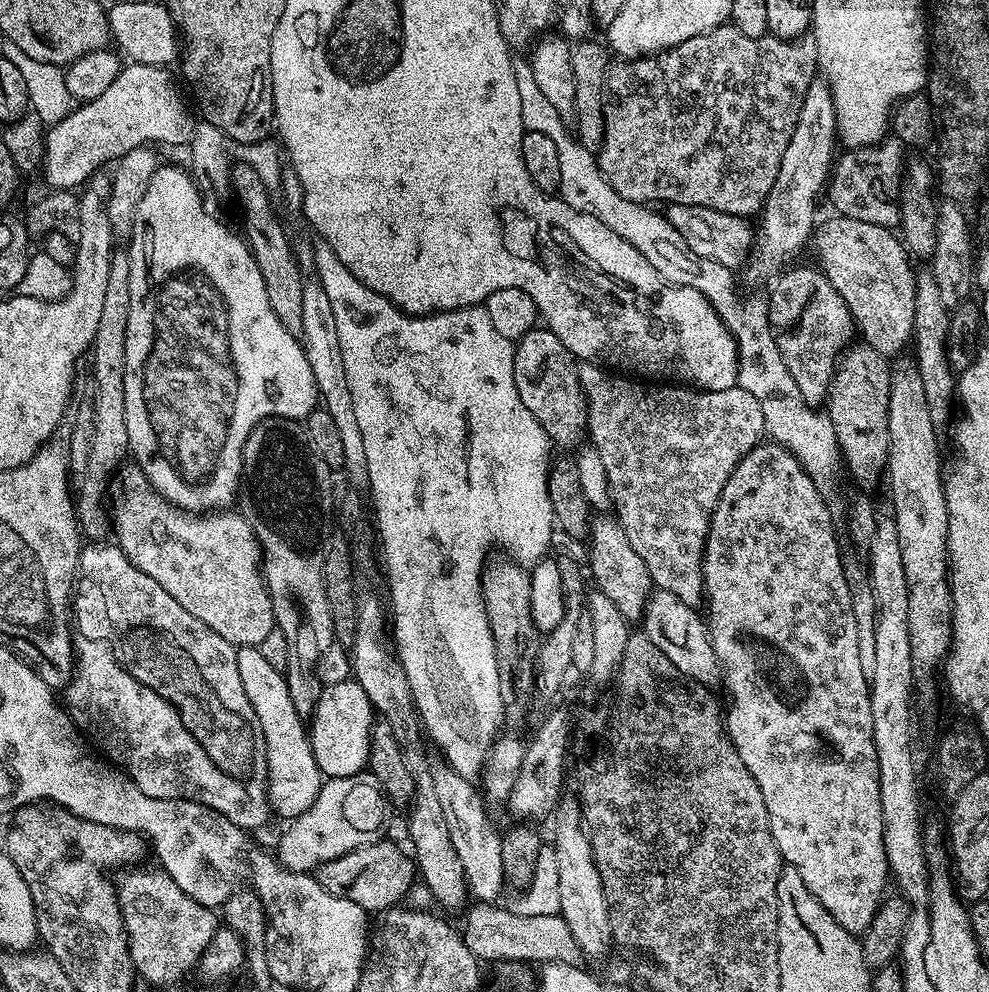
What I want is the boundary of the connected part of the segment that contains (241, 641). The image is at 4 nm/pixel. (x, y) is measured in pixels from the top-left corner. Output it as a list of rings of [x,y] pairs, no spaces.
[[[128,462],[116,469],[110,481],[110,528],[114,533],[115,543],[126,554],[126,558],[130,558],[130,562],[134,562],[134,566],[138,566],[138,570],[142,570],[144,574],[150,574],[150,578],[154,578],[154,582],[158,582],[158,586],[162,586],[162,590],[166,590],[170,594],[170,598],[174,598],[174,602],[178,602],[178,606],[182,606],[182,610],[190,610],[190,614],[194,614],[194,618],[198,618],[203,624],[210,626],[210,630],[222,634],[222,638],[226,638],[226,642],[230,642],[233,646],[259,646],[262,638],[266,638],[266,634],[270,634],[270,630],[276,627],[276,615],[268,597],[268,588],[264,585],[260,544],[256,540],[254,530],[245,522],[239,511],[217,510],[207,514],[197,514],[175,508],[169,500],[162,498],[162,494],[158,494],[158,490],[154,490],[154,486],[146,478],[146,474],[139,464]]]

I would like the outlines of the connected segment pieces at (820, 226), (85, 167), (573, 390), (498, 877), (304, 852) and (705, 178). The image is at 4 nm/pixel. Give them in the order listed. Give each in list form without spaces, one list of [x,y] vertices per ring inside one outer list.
[[[832,214],[829,220],[821,219],[814,228],[814,244],[820,255],[818,267],[824,276],[842,294],[842,302],[852,315],[852,322],[859,339],[874,346],[884,356],[896,358],[903,348],[909,347],[914,326],[914,294],[916,293],[916,272],[912,268],[910,253],[904,247],[901,237],[891,228],[874,226],[874,222],[858,222],[858,218],[846,218]]]
[[[128,62],[120,73],[97,100],[90,100],[73,107],[68,116],[47,129],[44,142],[44,180],[52,190],[76,190],[88,183],[101,171],[103,164],[111,165],[120,157],[130,154],[130,150],[156,144],[191,145],[196,134],[197,121],[192,120],[178,89],[168,77],[169,69],[159,64],[138,64]]]
[[[546,326],[531,328],[528,333],[515,341],[512,349],[514,358],[514,382],[518,390],[518,398],[522,398],[522,406],[538,418],[538,426],[546,430],[549,441],[560,448],[575,449],[585,439],[588,427],[588,401],[584,399],[584,391],[578,378],[578,361],[576,357],[562,346],[562,342]]]
[[[439,763],[431,765],[434,790],[438,793],[439,804],[442,805],[446,827],[450,829],[450,842],[454,842],[454,851],[462,861],[462,870],[466,874],[469,893],[480,902],[499,901],[500,891],[506,888],[502,866],[501,833],[496,832],[491,818],[488,817],[489,809],[486,807],[481,789],[473,781],[458,774],[448,763]]]
[[[367,770],[353,776],[334,776],[325,779],[318,790],[318,798],[314,798],[314,806],[310,806],[310,810],[306,810],[285,827],[288,829],[280,836],[278,859],[291,872],[311,873],[320,865],[337,860],[350,850],[381,839],[385,835],[384,827],[388,824],[388,808],[390,809],[390,801],[387,794],[382,790],[378,778],[374,778]]]
[[[725,22],[677,48],[613,63],[608,69],[604,137],[598,149],[598,163],[606,182],[630,202],[661,200],[664,206],[706,206],[726,214],[755,217],[764,207],[770,186],[774,186],[786,142],[790,142],[794,123],[792,88],[812,83],[815,54],[816,43],[810,34],[797,40],[779,40],[771,34],[750,38]]]

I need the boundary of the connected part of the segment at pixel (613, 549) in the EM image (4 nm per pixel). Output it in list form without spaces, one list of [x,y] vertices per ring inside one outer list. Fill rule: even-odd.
[[[598,514],[592,519],[586,541],[588,547],[588,564],[590,576],[597,580],[598,590],[618,606],[622,618],[629,622],[639,621],[644,615],[644,607],[648,597],[654,591],[650,578],[650,570],[646,570],[646,562],[638,558],[634,546],[630,546],[630,538],[626,538],[626,530],[622,530],[619,520],[608,514]],[[592,567],[592,572],[591,568]]]

